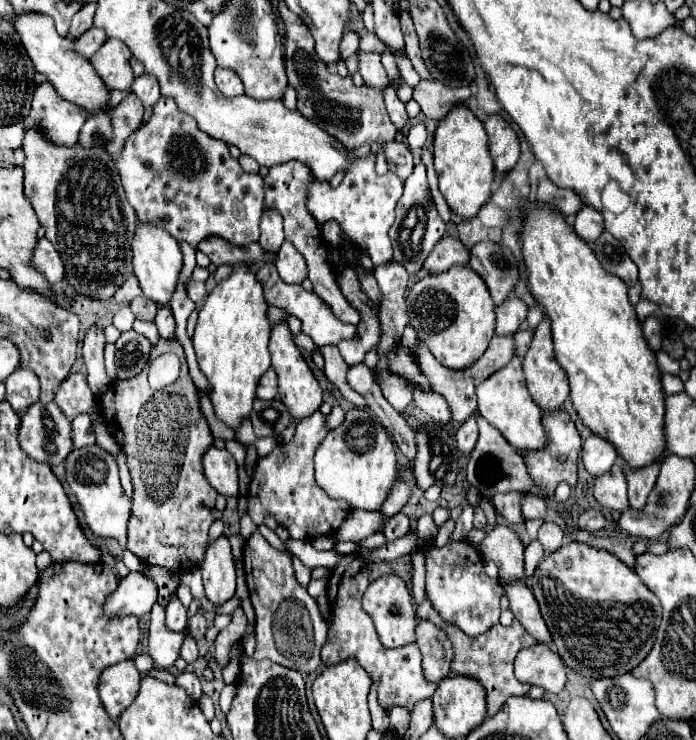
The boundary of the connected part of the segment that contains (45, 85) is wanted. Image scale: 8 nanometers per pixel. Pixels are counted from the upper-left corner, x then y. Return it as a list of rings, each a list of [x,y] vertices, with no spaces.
[[[42,82],[34,92],[32,110],[24,120],[24,130],[40,128],[48,142],[68,148],[78,142],[86,118],[88,114],[80,106],[60,98],[50,82]]]

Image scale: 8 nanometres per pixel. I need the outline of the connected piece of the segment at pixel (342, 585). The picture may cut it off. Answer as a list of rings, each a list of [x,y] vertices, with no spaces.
[[[358,554],[344,556],[334,568],[328,580],[328,598],[332,606],[332,628],[328,632],[328,642],[322,648],[322,662],[326,666],[336,664],[338,660],[356,658],[360,666],[372,676],[372,680],[380,680],[378,700],[388,710],[390,706],[406,706],[412,710],[414,702],[422,698],[432,698],[438,684],[428,684],[420,666],[420,650],[416,644],[406,644],[400,648],[384,648],[380,644],[380,636],[376,636],[376,628],[372,618],[362,610],[362,596],[368,588],[368,564]]]

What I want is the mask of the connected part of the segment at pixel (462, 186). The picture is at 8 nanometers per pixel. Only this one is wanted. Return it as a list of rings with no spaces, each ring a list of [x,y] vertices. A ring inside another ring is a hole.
[[[454,106],[444,120],[438,122],[434,132],[434,168],[438,172],[440,192],[446,198],[450,210],[464,218],[478,214],[480,206],[490,196],[494,180],[494,166],[488,154],[488,136],[484,124],[466,106]]]

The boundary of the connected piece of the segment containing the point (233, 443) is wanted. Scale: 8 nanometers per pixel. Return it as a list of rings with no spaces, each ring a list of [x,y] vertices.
[[[233,439],[226,442],[225,448],[236,460],[238,467],[244,467],[246,457],[246,446]]]

